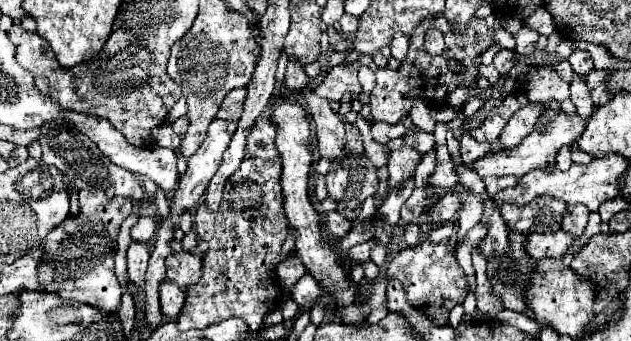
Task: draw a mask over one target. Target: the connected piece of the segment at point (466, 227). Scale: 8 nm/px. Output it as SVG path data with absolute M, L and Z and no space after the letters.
M467 194L463 198L461 210L459 210L459 218L457 218L457 244L461 244L467 236L467 232L481 222L481 214L483 214L483 204L481 204L481 196L473 196Z

